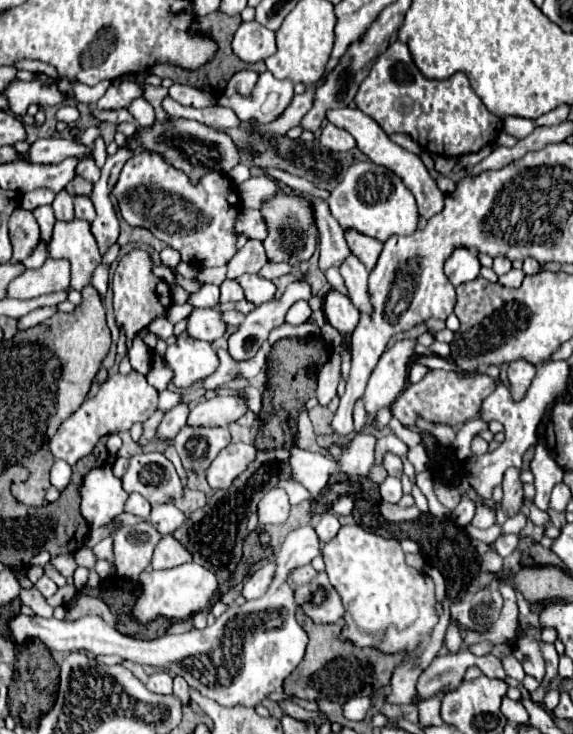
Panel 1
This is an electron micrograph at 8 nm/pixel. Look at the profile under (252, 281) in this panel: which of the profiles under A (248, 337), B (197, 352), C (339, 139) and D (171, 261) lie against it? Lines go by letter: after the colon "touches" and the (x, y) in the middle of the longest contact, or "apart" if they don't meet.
A: touches (265, 301)
B: apart
C: apart
D: apart

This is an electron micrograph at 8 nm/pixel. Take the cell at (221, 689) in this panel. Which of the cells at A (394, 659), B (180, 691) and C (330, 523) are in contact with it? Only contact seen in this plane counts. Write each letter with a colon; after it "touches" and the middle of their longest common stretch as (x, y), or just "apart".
A: touches (305, 647)
B: touches (183, 678)
C: touches (317, 534)

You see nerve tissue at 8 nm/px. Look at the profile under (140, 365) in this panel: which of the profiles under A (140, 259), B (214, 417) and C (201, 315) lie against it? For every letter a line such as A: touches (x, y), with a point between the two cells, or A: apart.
A: touches (133, 340)
B: apart
C: apart

